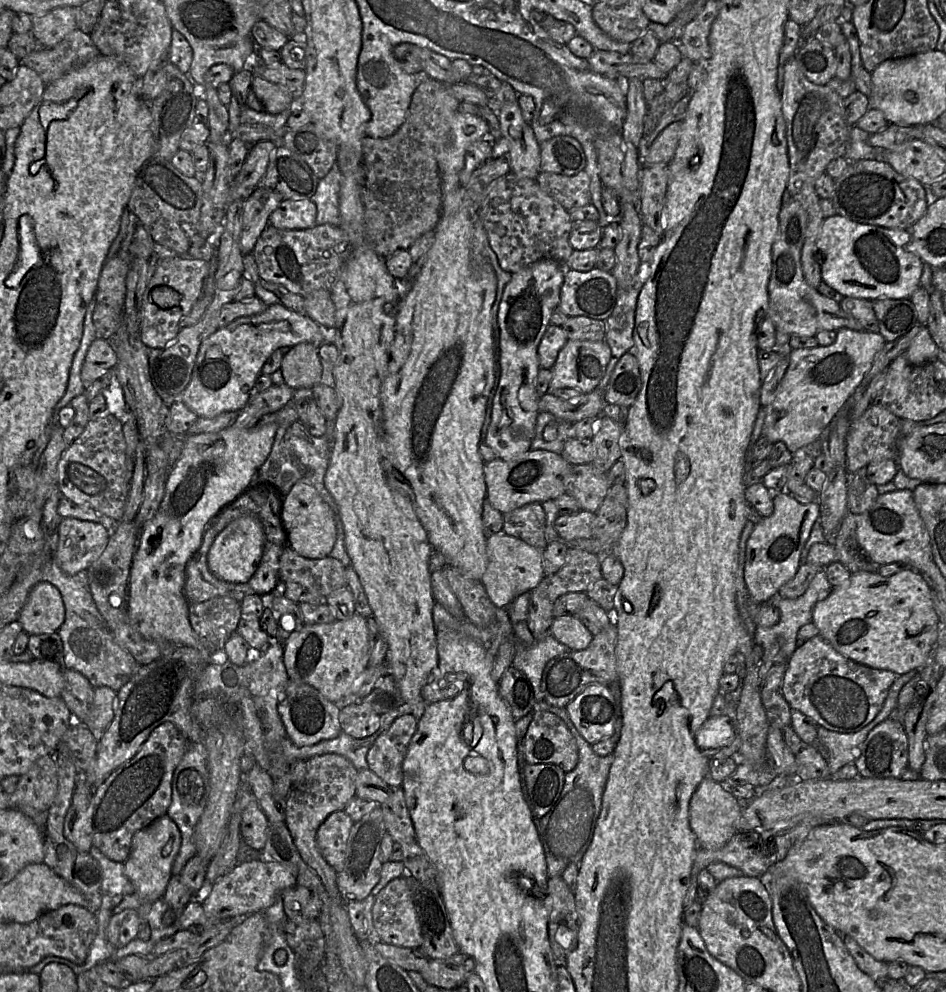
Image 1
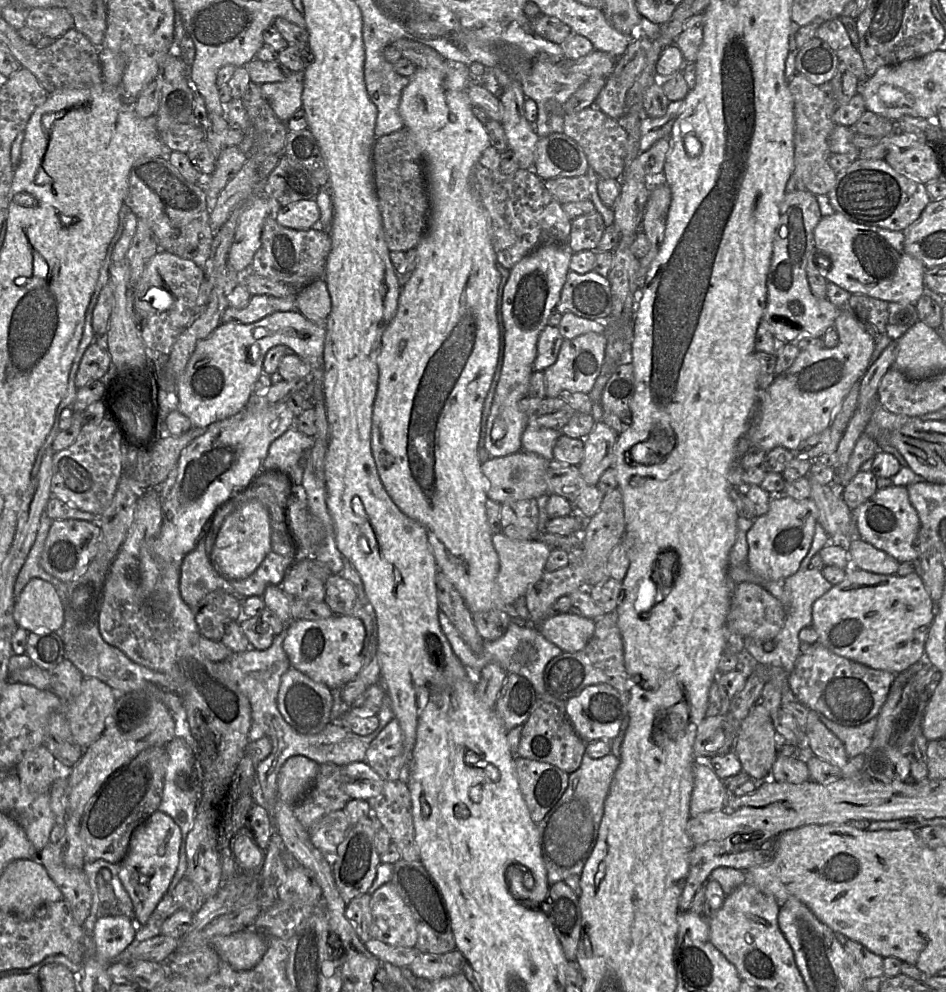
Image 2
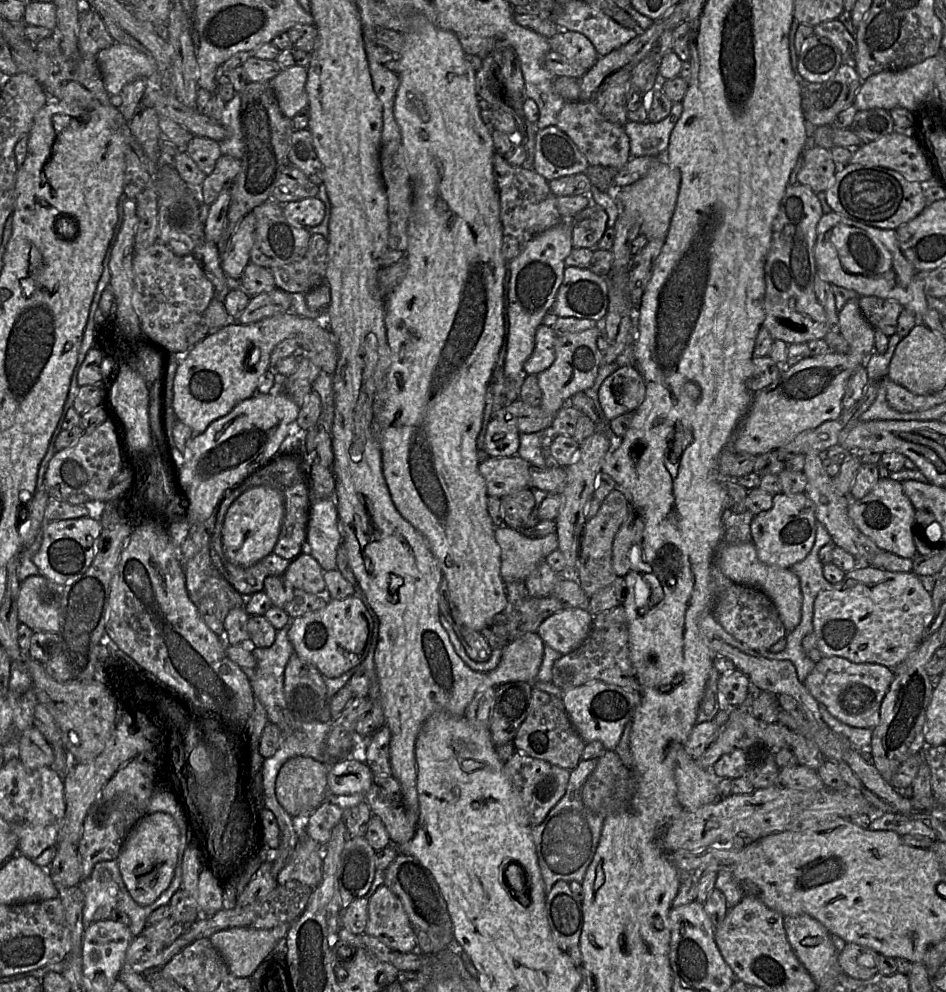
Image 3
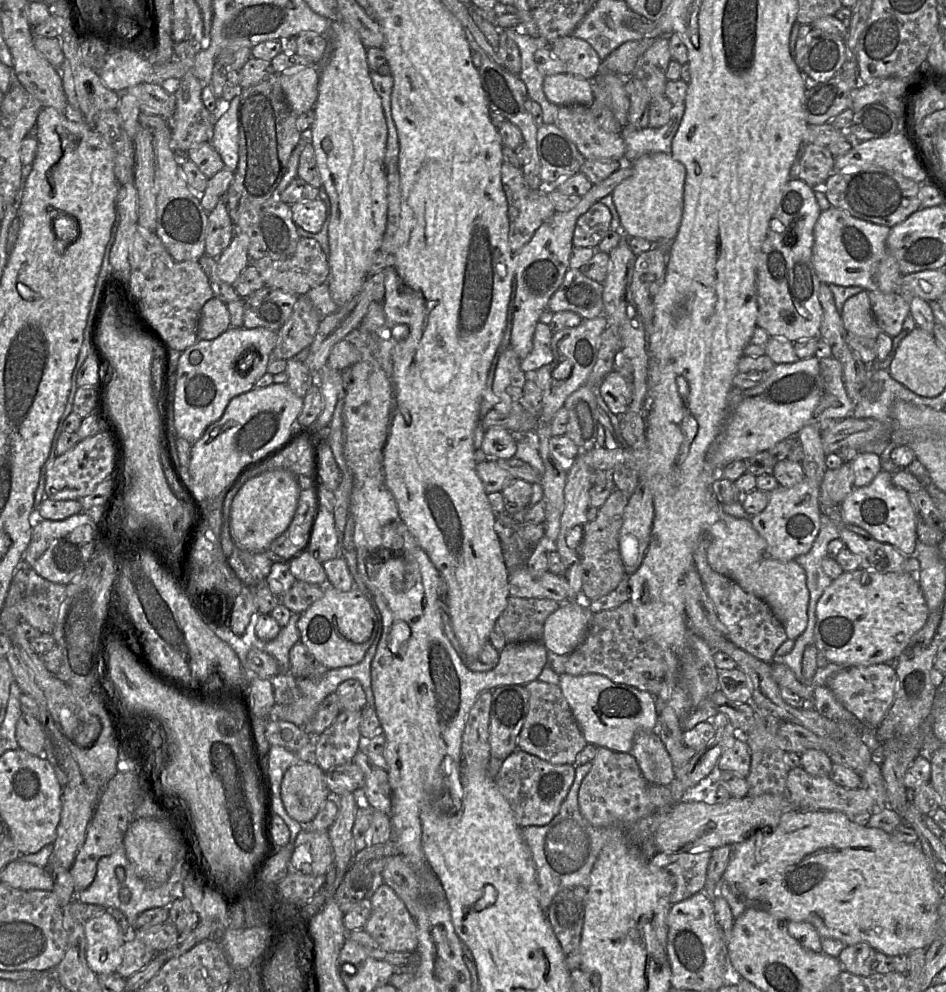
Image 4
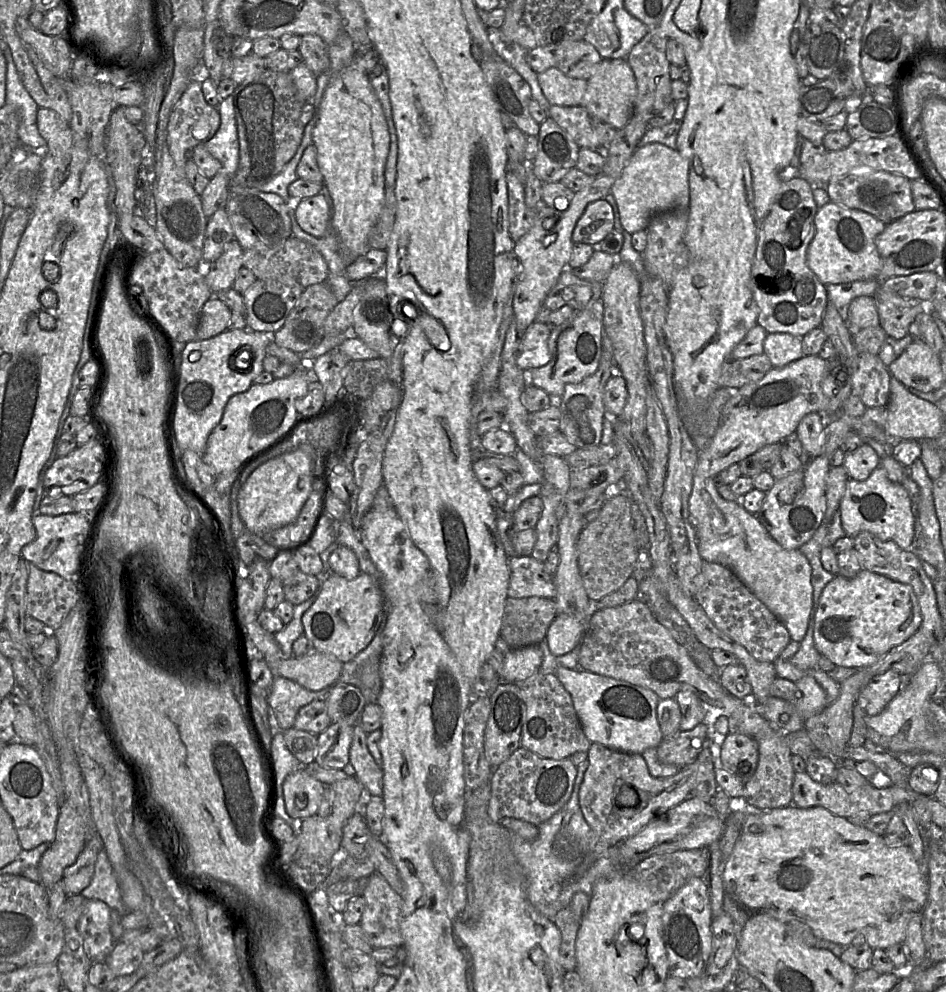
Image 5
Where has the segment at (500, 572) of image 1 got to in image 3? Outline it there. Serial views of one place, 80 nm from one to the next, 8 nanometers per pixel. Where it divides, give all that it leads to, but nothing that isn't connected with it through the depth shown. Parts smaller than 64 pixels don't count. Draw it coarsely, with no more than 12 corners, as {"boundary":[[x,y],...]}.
{"boundary":[[498,527],[501,577],[525,581],[558,548],[557,533],[530,538]]}

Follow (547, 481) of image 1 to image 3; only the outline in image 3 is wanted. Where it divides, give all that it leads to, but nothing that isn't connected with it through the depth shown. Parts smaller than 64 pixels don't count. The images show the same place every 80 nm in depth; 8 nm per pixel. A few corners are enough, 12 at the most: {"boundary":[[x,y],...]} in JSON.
{"boundary":[[518,455],[479,464],[488,496],[531,488],[531,464]]}

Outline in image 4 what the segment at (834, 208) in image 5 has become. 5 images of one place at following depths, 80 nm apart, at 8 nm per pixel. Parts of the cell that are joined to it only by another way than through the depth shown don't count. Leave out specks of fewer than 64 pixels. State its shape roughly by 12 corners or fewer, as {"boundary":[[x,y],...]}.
{"boundary":[[830,207],[814,226],[821,283],[900,293],[890,227]]}

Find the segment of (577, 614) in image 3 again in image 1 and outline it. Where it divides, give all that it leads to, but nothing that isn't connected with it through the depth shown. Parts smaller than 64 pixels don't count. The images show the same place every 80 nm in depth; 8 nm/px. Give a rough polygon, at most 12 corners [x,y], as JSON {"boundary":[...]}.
{"boundary":[[577,616],[554,618],[549,628],[571,650],[584,650],[593,635]]}

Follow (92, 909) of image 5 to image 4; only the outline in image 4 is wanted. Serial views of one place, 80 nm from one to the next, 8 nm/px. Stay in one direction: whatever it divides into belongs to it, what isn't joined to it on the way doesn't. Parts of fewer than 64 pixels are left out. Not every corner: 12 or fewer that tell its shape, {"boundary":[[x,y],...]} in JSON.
{"boundary":[[106,911],[84,922],[86,959],[117,972],[127,939]]}

